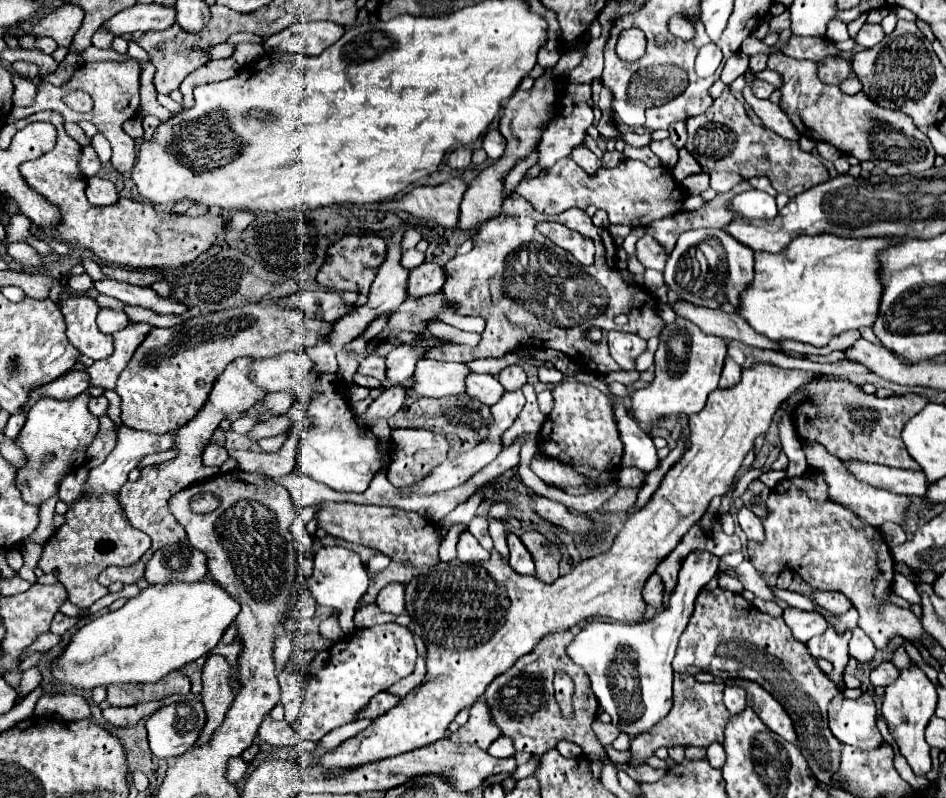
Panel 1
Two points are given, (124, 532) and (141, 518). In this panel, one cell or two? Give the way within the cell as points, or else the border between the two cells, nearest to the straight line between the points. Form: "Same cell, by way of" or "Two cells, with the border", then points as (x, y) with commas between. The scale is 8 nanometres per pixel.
Two cells, with the border (151, 546), (150, 536), (142, 532), (142, 530), (134, 528), (133, 524), (130, 524), (120, 500)

